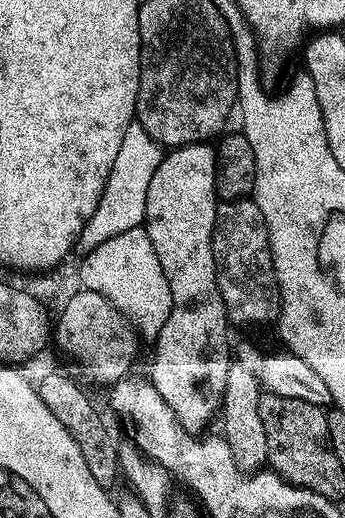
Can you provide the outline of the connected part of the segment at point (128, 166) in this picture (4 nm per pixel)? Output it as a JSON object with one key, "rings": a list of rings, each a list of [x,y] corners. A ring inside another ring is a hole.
{"rings":[[[133,120],[126,128],[126,136],[122,136],[122,148],[118,148],[118,157],[114,159],[114,168],[110,168],[106,188],[98,200],[98,208],[94,208],[94,216],[86,220],[86,228],[82,228],[78,236],[74,247],[77,255],[94,252],[98,244],[111,240],[122,232],[130,232],[130,228],[135,226],[144,226],[146,191],[150,189],[150,180],[164,156],[165,151],[146,132],[146,128]]]}

